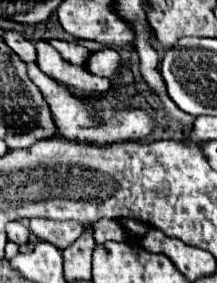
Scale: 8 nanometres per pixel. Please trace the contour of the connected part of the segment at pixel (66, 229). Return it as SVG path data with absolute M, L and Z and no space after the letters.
M31 218L29 228L39 240L49 242L59 250L65 250L67 246L71 246L85 230L83 224L77 224L75 220L57 222L57 220L45 218Z

